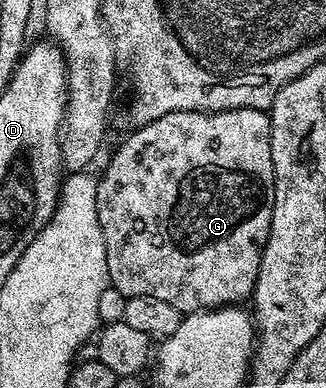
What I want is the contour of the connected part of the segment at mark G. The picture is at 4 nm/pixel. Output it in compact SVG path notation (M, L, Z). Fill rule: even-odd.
M228 109L218 113L175 111L134 130L134 133L114 151L113 158L106 163L105 170L97 177L95 200L99 211L99 227L103 231L107 251L110 286L114 290L117 288L125 299L135 295L151 295L151 299L163 299L163 303L171 303L171 307L178 309L182 315L248 302L252 298L259 275L259 263L263 259L263 247L267 243L273 214L273 164L268 112L263 109Z

